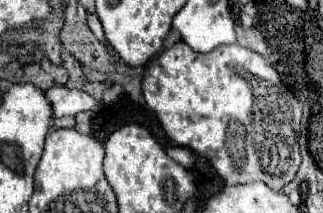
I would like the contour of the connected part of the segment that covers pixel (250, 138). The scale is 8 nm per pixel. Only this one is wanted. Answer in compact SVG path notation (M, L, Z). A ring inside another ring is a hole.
M178 41L144 65L142 93L146 105L158 115L166 135L174 143L190 147L194 153L208 157L216 173L228 185L264 181L270 189L282 191L282 187L294 179L300 167L300 101L286 89L276 69L270 67L264 57L252 53L250 49L244 49L240 45L222 45L208 55L202 55L188 47L184 41ZM252 77L254 99L258 101L258 107L252 107Z

